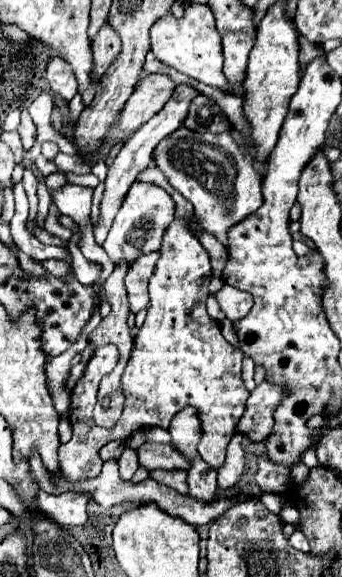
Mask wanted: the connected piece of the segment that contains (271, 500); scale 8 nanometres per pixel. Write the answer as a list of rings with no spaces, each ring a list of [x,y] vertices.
[[[263,493],[263,495],[261,495],[261,503],[267,507],[267,511],[269,511],[269,513],[279,515],[279,511],[281,511],[281,495]]]

